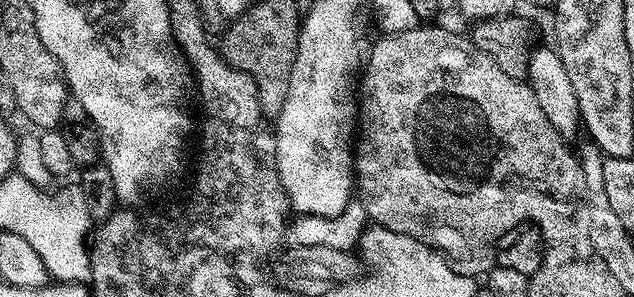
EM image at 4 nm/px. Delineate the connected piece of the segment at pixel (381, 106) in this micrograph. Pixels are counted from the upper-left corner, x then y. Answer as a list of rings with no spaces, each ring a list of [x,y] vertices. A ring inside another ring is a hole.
[[[427,23],[427,24],[424,24],[424,25],[423,25],[423,26],[422,26],[422,27],[416,27],[416,28],[414,28],[414,29],[406,29],[406,30],[405,30],[405,31],[401,31],[401,32],[400,32],[400,33],[389,33],[389,34],[386,34],[386,37],[385,37],[385,40],[387,40],[387,41],[388,41],[388,45],[386,45],[386,43],[385,43],[385,42],[383,42],[383,41],[379,41],[379,42],[377,42],[377,43],[376,43],[376,45],[375,45],[375,46],[373,46],[373,47],[372,47],[372,49],[371,49],[371,54],[369,54],[369,55],[368,55],[368,57],[367,57],[367,54],[366,54],[366,57],[365,57],[365,69],[366,69],[366,65],[367,65],[367,74],[365,74],[365,75],[364,75],[364,77],[363,77],[363,74],[362,74],[362,77],[361,77],[361,96],[360,96],[360,97],[359,97],[359,98],[358,98],[358,101],[357,101],[357,144],[356,144],[356,145],[355,145],[355,146],[354,146],[354,149],[353,149],[353,177],[354,177],[354,180],[355,180],[355,181],[356,181],[356,182],[357,182],[357,197],[358,197],[358,200],[359,200],[359,201],[360,201],[360,202],[361,202],[361,203],[362,203],[362,205],[363,205],[363,206],[364,206],[364,207],[365,207],[365,211],[366,211],[366,212],[367,212],[367,216],[368,216],[368,218],[370,218],[370,220],[371,220],[371,221],[372,221],[372,222],[374,222],[374,224],[376,224],[376,225],[379,225],[379,226],[381,226],[381,228],[382,228],[382,229],[388,229],[388,230],[389,230],[389,231],[397,231],[397,232],[398,232],[398,233],[400,233],[400,234],[401,234],[401,235],[409,235],[409,236],[410,236],[410,237],[412,237],[412,238],[413,238],[413,239],[417,239],[417,240],[418,240],[418,241],[420,241],[420,242],[421,242],[421,243],[425,243],[425,244],[426,244],[426,245],[427,245],[427,246],[429,246],[429,247],[430,247],[430,248],[431,248],[431,249],[433,249],[433,250],[436,250],[436,251],[438,251],[438,252],[440,252],[440,253],[442,253],[442,254],[443,254],[443,256],[444,256],[444,257],[446,257],[446,259],[447,259],[447,262],[448,262],[448,263],[449,263],[449,264],[451,264],[451,266],[452,266],[452,267],[453,267],[453,271],[457,271],[457,272],[458,272],[458,273],[460,273],[460,274],[461,274],[461,275],[465,275],[465,276],[466,276],[466,277],[470,277],[470,278],[472,278],[472,279],[479,279],[479,278],[482,278],[482,277],[483,277],[483,276],[484,276],[484,275],[486,275],[486,274],[488,274],[488,273],[490,273],[490,272],[491,272],[491,270],[492,270],[492,269],[494,269],[494,268],[495,268],[495,266],[496,266],[496,264],[497,264],[497,250],[498,250],[498,247],[499,247],[499,240],[500,240],[500,239],[501,239],[501,235],[505,235],[505,231],[509,231],[509,230],[510,230],[510,229],[515,229],[515,228],[517,228],[517,226],[518,226],[518,225],[521,225],[521,224],[524,224],[524,222],[526,222],[526,221],[527,221],[527,220],[528,220],[528,219],[529,219],[529,221],[530,221],[530,224],[532,224],[532,225],[534,225],[534,226],[536,226],[536,227],[537,227],[537,228],[538,228],[538,230],[539,230],[539,232],[540,232],[540,233],[542,233],[542,234],[544,234],[544,235],[550,235],[550,233],[579,233],[579,234],[582,234],[582,233],[583,233],[583,232],[584,232],[584,231],[586,231],[586,230],[587,230],[587,228],[588,228],[588,227],[589,227],[589,203],[588,203],[588,202],[587,202],[587,188],[586,188],[586,187],[585,187],[585,183],[584,183],[584,182],[583,182],[583,181],[582,181],[582,180],[581,180],[581,179],[579,179],[579,180],[576,180],[576,178],[578,178],[578,177],[579,177],[579,176],[580,176],[580,173],[581,173],[581,170],[580,170],[580,168],[579,168],[579,166],[578,166],[578,164],[577,164],[577,161],[576,161],[576,158],[575,158],[575,157],[574,157],[574,156],[573,156],[573,153],[572,153],[572,157],[571,157],[571,149],[570,149],[570,147],[569,147],[569,146],[567,146],[567,145],[570,145],[570,144],[568,144],[568,142],[567,142],[567,141],[566,141],[566,140],[565,140],[565,138],[563,138],[563,137],[562,137],[562,136],[561,136],[561,134],[560,134],[560,133],[558,133],[558,131],[556,131],[556,129],[555,129],[555,128],[554,128],[554,127],[553,127],[553,123],[549,123],[549,119],[545,119],[545,111],[541,111],[541,103],[537,103],[537,95],[533,95],[533,91],[532,91],[532,90],[531,90],[531,86],[530,86],[530,85],[528,85],[528,84],[527,84],[527,82],[526,82],[526,80],[522,80],[522,81],[518,81],[518,80],[517,80],[517,79],[513,79],[513,78],[512,78],[512,77],[510,77],[510,76],[509,76],[509,75],[505,75],[505,71],[501,71],[501,67],[497,67],[497,63],[493,63],[493,59],[489,59],[489,55],[485,55],[485,54],[484,54],[484,53],[483,53],[483,52],[482,52],[482,51],[481,51],[481,50],[479,50],[479,49],[477,49],[477,48],[474,48],[474,47],[468,47],[468,45],[469,45],[469,41],[468,41],[468,38],[467,38],[467,37],[466,37],[466,36],[464,36],[464,34],[463,34],[463,37],[462,37],[462,35],[461,35],[461,34],[459,34],[459,33],[450,33],[450,31],[449,31],[449,30],[447,30],[447,29],[434,29],[434,27],[433,27],[433,26],[431,26],[431,23]],[[574,177],[575,177],[575,180],[576,180],[576,181],[575,181],[575,189],[559,189],[559,185],[563,185],[563,184],[565,184],[565,183],[566,183],[566,181],[571,181],[571,180],[573,180],[573,179],[574,179]]]

